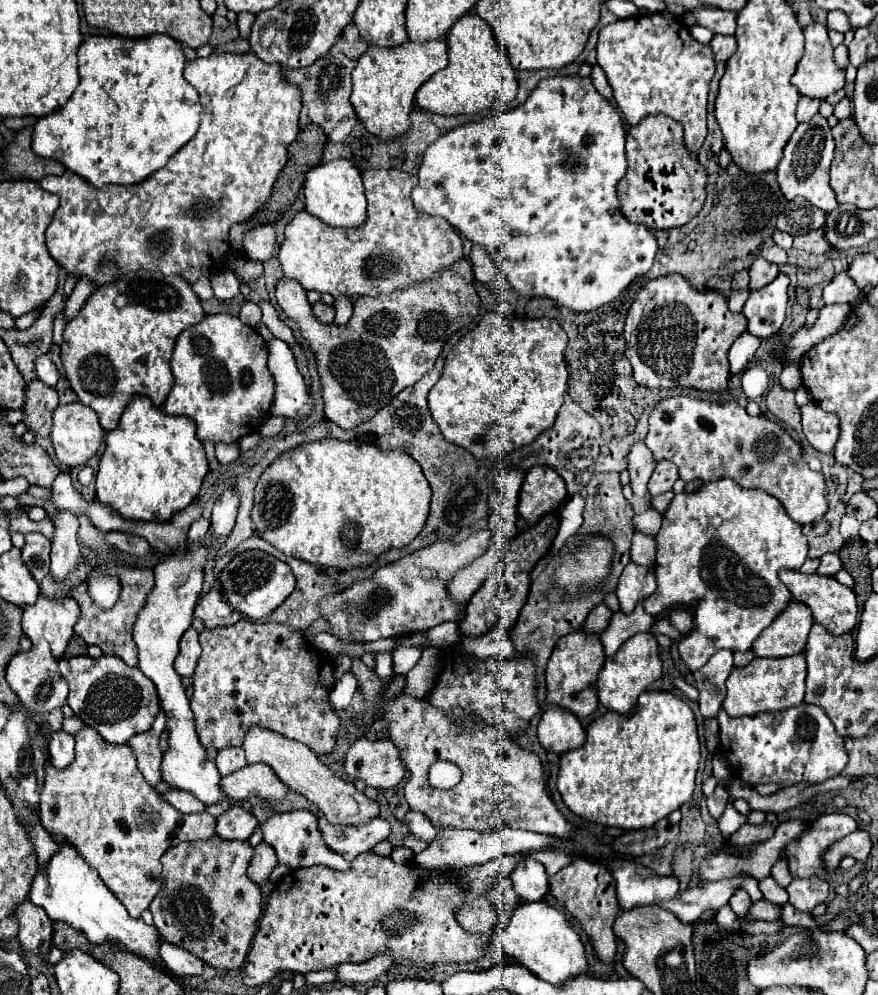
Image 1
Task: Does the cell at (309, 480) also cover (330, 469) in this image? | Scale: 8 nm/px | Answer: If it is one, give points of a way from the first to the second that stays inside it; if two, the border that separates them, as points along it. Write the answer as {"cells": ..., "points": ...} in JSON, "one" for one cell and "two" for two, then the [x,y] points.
{"cells":"one","points":[[321,479]]}

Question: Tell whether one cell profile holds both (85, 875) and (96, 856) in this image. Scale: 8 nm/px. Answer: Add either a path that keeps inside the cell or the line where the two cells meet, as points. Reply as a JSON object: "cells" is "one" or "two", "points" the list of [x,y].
{"cells":"two","points":[[63,835],[66,841],[76,848],[76,851],[84,858],[84,861],[98,872],[100,879],[114,894],[114,897],[118,898]]}

